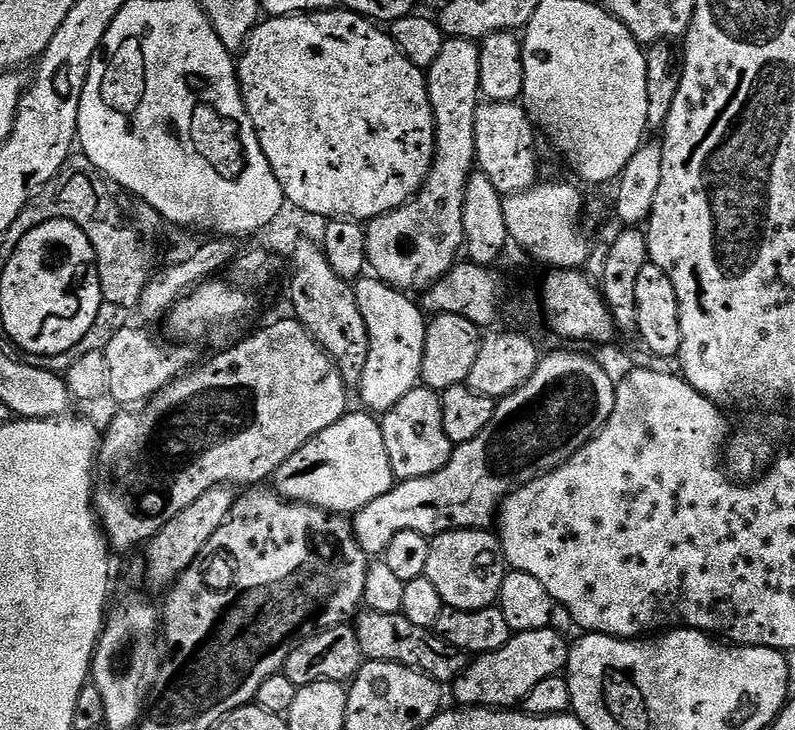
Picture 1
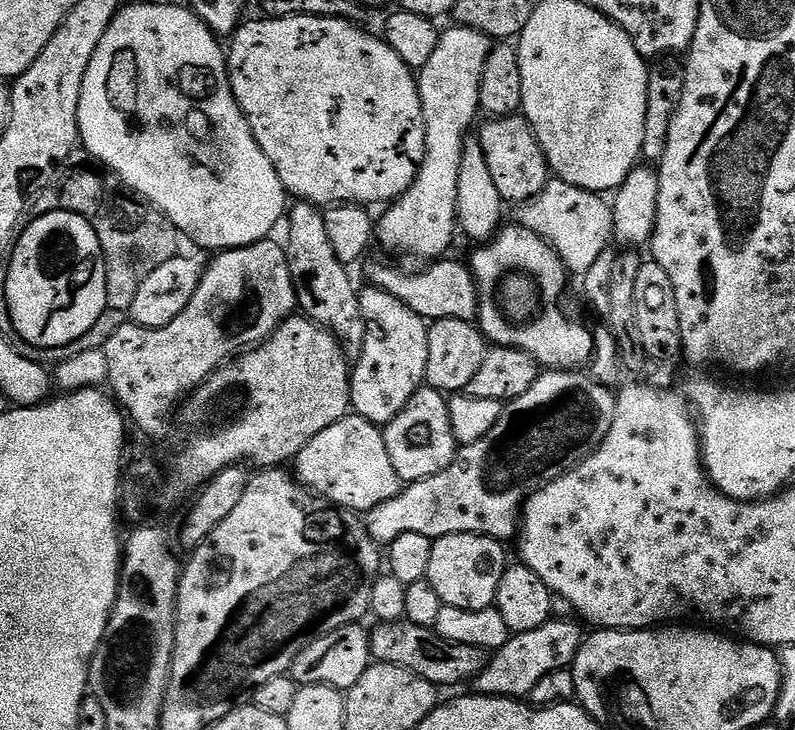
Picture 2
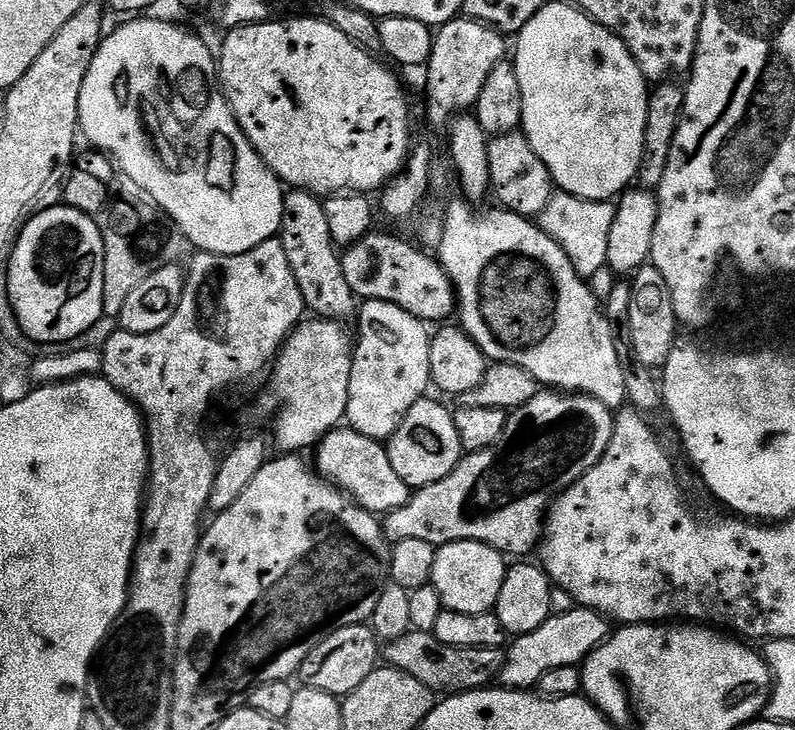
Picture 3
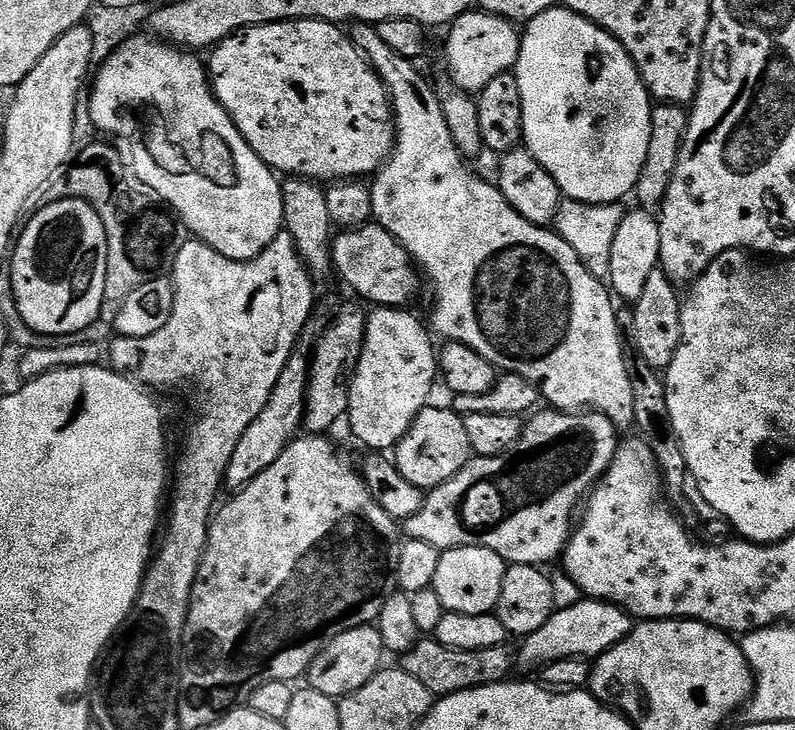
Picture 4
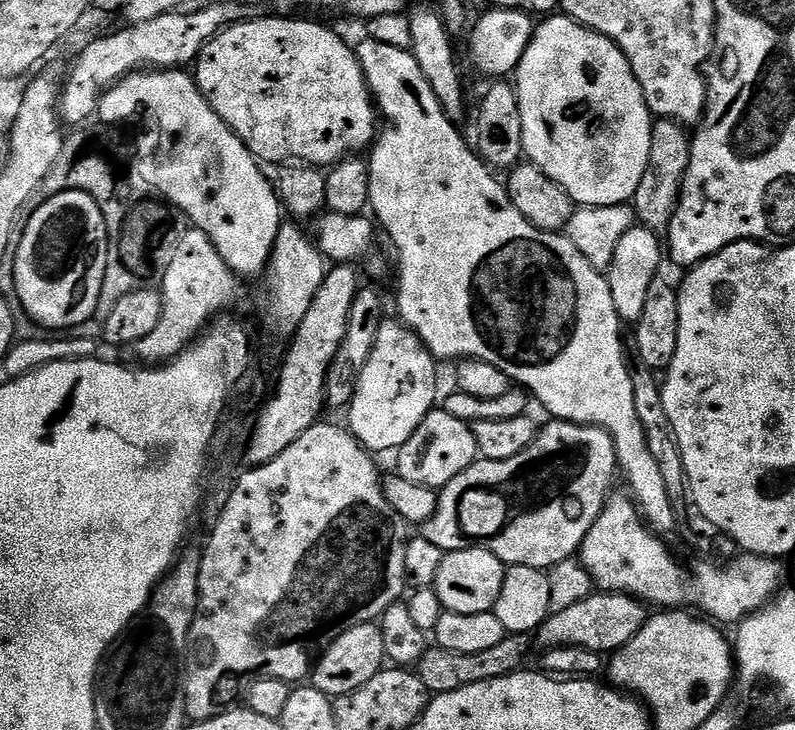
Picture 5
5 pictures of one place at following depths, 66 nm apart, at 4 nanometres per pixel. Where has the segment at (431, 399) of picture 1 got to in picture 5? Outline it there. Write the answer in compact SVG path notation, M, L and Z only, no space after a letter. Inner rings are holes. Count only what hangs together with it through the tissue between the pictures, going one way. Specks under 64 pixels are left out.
M434 410L425 418L422 426L418 426L414 434L410 434L410 442L406 442L399 448L396 458L395 471L402 478L406 478L406 482L414 482L418 486L439 490L447 486L454 478L458 478L462 470L475 464L478 453L469 424L454 418L454 414Z

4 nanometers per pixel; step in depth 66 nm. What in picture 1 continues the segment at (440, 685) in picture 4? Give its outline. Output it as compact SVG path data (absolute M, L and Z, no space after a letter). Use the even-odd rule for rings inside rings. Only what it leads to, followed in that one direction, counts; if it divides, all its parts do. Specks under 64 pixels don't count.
M364 610L355 617L354 627L360 654L364 660L394 662L414 668L417 672L425 672L427 676L431 676L441 686L451 685L470 663L469 653L458 650L458 646L450 646L450 642L437 636L431 628L414 626L414 622L410 622L410 618L400 612L382 614Z

